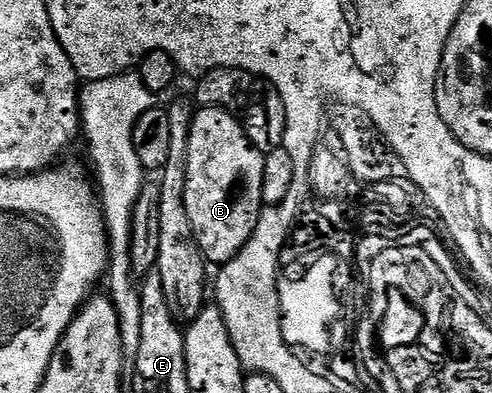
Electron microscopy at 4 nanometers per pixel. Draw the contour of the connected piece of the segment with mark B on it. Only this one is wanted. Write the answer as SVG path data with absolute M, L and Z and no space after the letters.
M204 108L194 113L191 133L187 139L187 173L185 174L185 214L193 233L193 243L208 265L227 264L249 242L249 234L265 211L263 204L263 171L267 164L264 153L252 146L248 133L223 108Z

